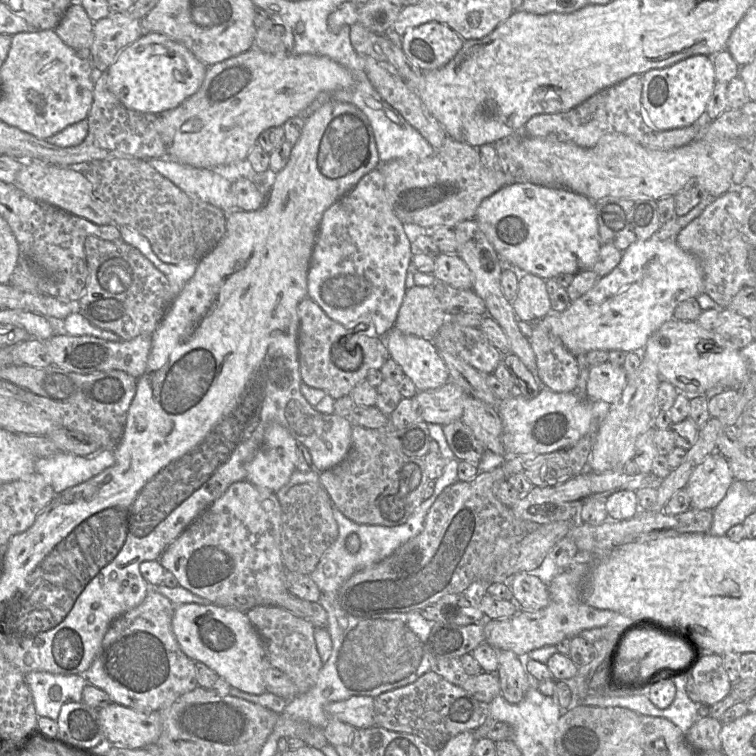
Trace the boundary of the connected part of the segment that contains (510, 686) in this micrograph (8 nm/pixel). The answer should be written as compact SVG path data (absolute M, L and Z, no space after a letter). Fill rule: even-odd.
M499 650L498 669L501 694L511 704L519 703L531 687L521 659L510 650Z

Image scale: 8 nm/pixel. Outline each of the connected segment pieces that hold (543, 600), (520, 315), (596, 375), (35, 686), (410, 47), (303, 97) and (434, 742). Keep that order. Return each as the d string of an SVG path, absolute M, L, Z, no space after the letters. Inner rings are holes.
M518 572L506 583L519 603L519 609L534 611L549 604L547 585L531 572Z
M511 267L511 270L519 280L517 295L511 302L518 320L536 322L553 311L544 279L517 267Z
M608 362L592 366L587 380L587 398L591 401L613 403L621 396L627 379L628 374L622 366Z
M31 671L25 674L36 713L39 717L58 719L61 707L67 702L81 702L88 681L79 674L53 674Z
M430 21L407 30L400 42L407 58L424 72L446 65L464 40L446 24Z
M250 49L208 66L199 90L175 109L161 113L156 119L156 129L167 146L167 158L170 160L207 169L232 165L247 159L263 131L283 126L289 118L299 115L320 93L350 88L354 82L347 68L327 56L294 53L276 56Z
M432 669L411 684L374 697L375 726L412 734L434 749L439 749L460 733L475 731L485 717L487 716L484 704L461 686L448 682Z

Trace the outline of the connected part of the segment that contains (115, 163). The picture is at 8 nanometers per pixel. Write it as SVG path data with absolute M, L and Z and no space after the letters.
M113 158L94 160L64 167L82 173L92 184L95 197L113 220L113 226L129 226L144 235L160 260L179 264L184 260L201 260L219 243L226 232L227 215L220 208L193 198L158 173L145 159Z

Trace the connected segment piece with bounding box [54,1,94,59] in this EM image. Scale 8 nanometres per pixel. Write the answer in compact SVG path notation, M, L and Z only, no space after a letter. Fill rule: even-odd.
M76 1L66 10L54 31L81 57L90 59L90 47L94 40L93 25L94 21Z

